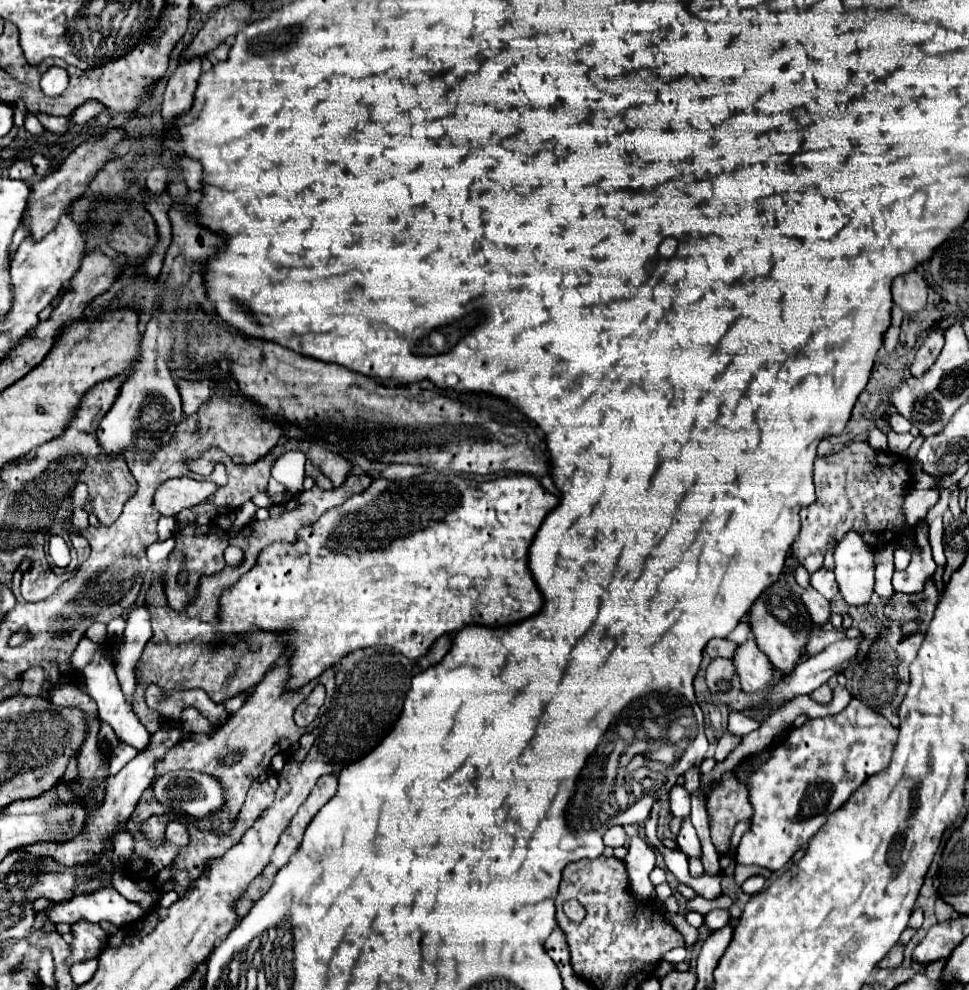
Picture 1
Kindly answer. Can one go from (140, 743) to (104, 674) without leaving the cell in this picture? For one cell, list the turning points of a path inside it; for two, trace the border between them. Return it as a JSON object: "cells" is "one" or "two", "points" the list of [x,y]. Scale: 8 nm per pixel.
{"cells":"one","points":[[110,717]]}

